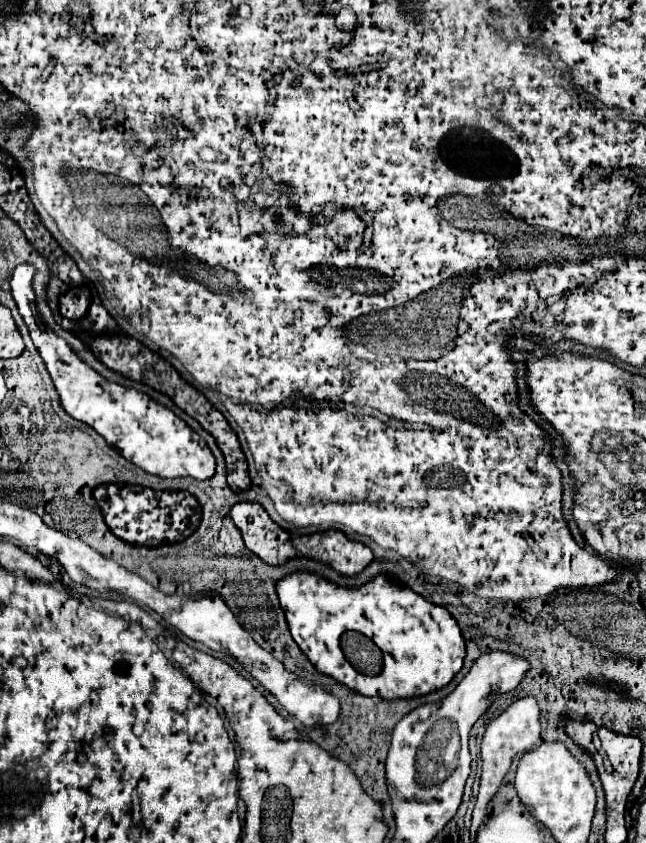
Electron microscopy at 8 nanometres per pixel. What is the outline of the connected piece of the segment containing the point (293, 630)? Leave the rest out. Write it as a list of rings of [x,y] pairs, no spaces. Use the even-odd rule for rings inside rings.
[[[296,572],[276,584],[280,606],[294,642],[316,666],[340,684],[378,698],[412,698],[446,686],[464,662],[464,638],[456,620],[442,606],[426,602],[410,588],[392,582],[388,574],[378,574],[360,588],[338,586],[316,572]]]

